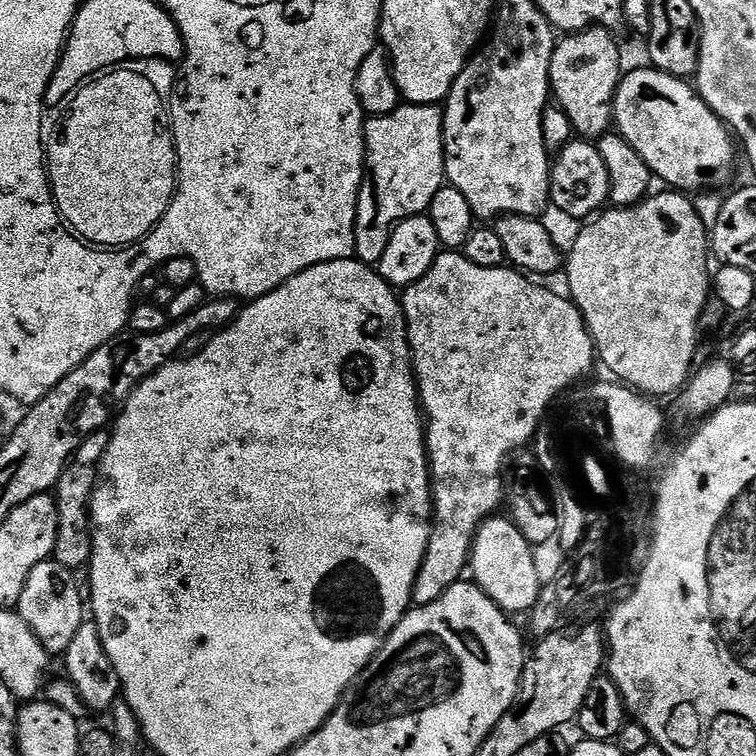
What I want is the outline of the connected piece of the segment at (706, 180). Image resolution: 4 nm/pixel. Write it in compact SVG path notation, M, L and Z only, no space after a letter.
M651 66L636 68L633 72L625 71L616 88L616 98L612 101L612 115L618 135L626 138L626 142L630 142L630 146L642 154L642 162L652 168L653 177L657 181L665 180L669 189L696 194L701 190L716 190L719 184L731 178L736 152L738 156L733 133L717 118L714 110L706 106L699 92L687 79L671 76Z

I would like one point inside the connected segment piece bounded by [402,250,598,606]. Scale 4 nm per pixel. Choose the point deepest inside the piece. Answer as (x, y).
(491, 352)

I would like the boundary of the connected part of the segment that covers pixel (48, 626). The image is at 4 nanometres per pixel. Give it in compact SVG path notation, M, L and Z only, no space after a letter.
M54 558L34 566L30 570L30 578L26 578L26 586L22 590L22 598L18 611L22 622L34 630L38 642L50 654L62 654L66 646L70 646L78 626L86 622L86 596L76 585L73 569L62 566Z

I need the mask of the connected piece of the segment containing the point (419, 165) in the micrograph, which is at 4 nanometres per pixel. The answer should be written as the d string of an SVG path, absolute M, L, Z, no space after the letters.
M404 102L390 114L365 119L364 150L370 183L365 182L361 186L360 201L356 207L355 259L369 266L376 266L379 265L382 254L386 251L386 246L390 242L390 234L396 229L396 225L411 216L427 213L434 194L438 194L438 190L445 187L443 111L435 104Z

